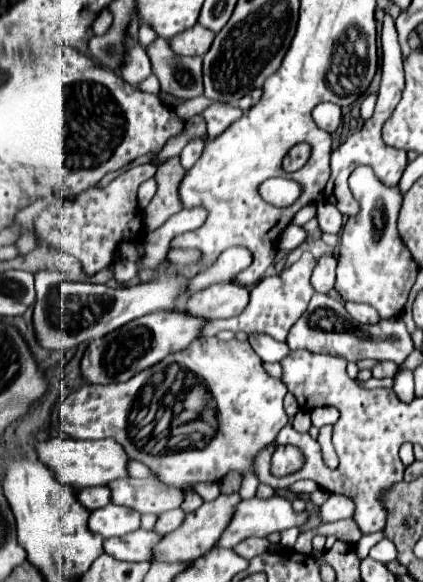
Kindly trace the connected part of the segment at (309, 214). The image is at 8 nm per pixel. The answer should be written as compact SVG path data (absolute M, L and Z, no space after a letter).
M309 203L309 205L305 205L297 215L295 215L295 219L291 221L293 225L305 225L309 219L313 219L315 217L315 213L317 213L317 209L315 209L315 205L313 203Z

